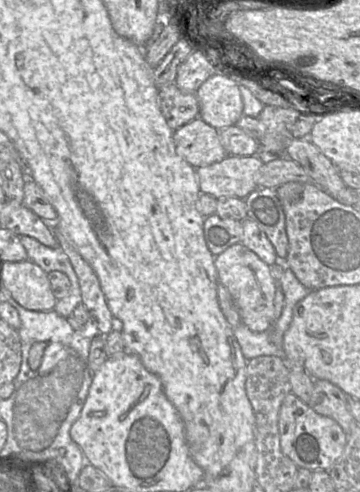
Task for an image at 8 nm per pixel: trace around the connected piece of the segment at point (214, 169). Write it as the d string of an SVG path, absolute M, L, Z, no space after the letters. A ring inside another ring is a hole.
M228 155L220 162L196 169L201 193L216 199L238 197L245 199L257 187L256 173L266 157L260 155Z

